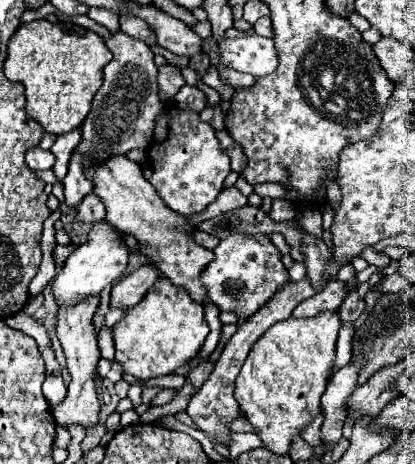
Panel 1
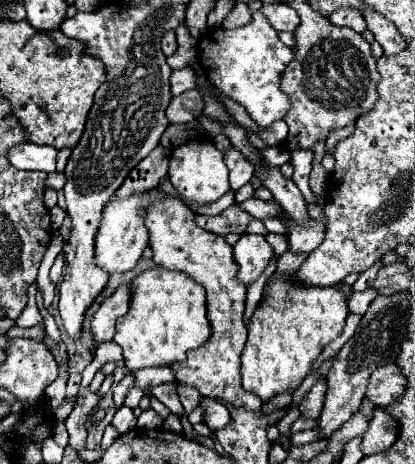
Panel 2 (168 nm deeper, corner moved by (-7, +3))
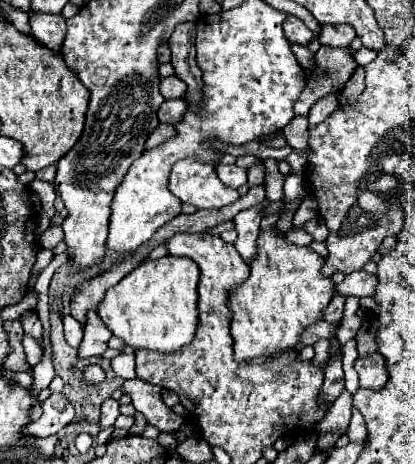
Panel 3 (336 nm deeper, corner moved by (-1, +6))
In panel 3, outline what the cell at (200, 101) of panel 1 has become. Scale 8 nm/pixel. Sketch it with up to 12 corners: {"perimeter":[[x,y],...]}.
{"perimeter":[[184,98],[164,100],[158,120],[178,124],[186,114]]}

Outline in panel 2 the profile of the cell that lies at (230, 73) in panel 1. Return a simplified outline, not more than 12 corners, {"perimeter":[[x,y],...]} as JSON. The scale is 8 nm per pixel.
{"perimeter":[[276,121],[263,128],[258,136],[271,147],[281,145],[288,126]]}

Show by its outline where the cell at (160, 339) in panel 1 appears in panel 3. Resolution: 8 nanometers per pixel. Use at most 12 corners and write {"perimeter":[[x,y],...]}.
{"perimeter":[[190,258],[144,260],[98,314],[126,346],[174,354],[200,322]]}

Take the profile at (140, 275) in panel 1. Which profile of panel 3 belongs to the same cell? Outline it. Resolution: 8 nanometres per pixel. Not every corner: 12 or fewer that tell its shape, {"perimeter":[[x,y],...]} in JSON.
{"perimeter":[[90,310],[84,324],[80,358],[100,356],[112,332]]}

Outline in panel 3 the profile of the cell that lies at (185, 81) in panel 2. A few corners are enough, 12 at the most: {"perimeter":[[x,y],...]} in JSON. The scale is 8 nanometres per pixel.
{"perimeter":[[178,76],[160,78],[160,92],[166,100],[182,98],[186,84]]}

